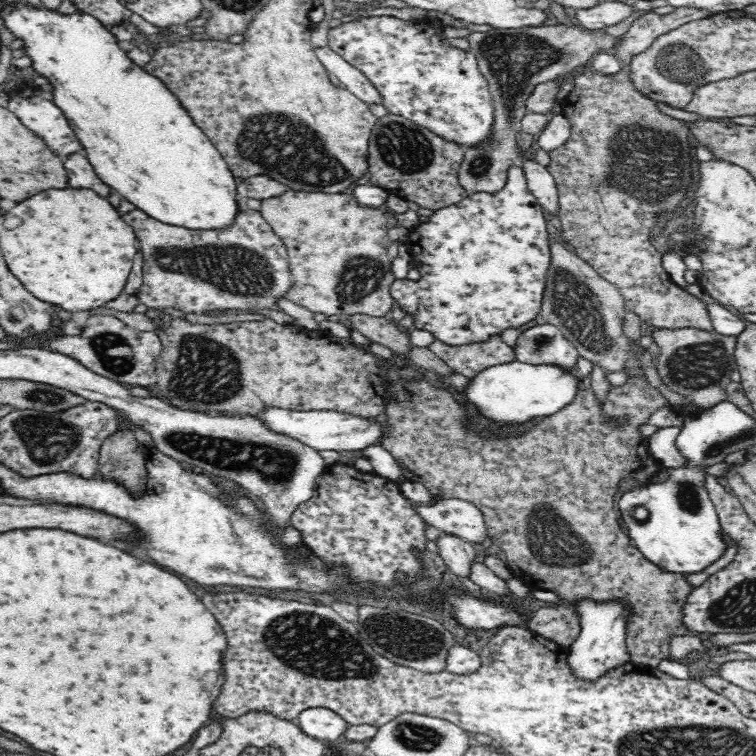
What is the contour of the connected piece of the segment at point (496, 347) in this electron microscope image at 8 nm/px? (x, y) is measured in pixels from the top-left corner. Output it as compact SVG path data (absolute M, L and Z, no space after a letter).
M496 338L488 344L480 346L446 346L442 342L432 342L428 346L430 352L436 356L444 358L448 366L452 366L456 372L468 376L468 378L478 378L484 370L490 370L500 364L510 364L518 360L518 354L514 348L506 346L502 338Z

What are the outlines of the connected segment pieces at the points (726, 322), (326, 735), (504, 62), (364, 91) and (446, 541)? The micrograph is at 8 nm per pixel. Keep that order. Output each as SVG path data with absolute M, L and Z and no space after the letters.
M674 252L672 254L666 254L664 256L664 268L670 276L670 280L674 284L678 284L680 288L684 288L684 292L688 292L692 298L698 298L700 296L700 304L706 308L708 312L708 318L714 326L714 332L720 332L724 336L738 336L742 332L742 328L746 326L746 322L742 320L742 316L738 316L736 310L724 306L722 302L718 302L716 298L712 296L702 296L702 290L698 284L688 284L686 280L686 264L680 256L676 256Z
M316 708L316 710L304 710L296 718L296 726L308 736L318 742L336 742L344 738L348 726L330 710Z
M578 22L574 26L554 24L538 30L488 30L488 32L472 32L466 36L470 44L470 52L476 58L476 66L490 82L490 92L496 106L496 134L494 144L484 150L466 150L464 162L460 166L460 188L474 194L496 194L506 186L508 168L518 160L516 154L516 134L522 130L522 118L526 116L522 110L524 100L536 90L540 84L548 84L550 80L568 78L574 68L594 60L602 50L616 48L620 38L604 30L592 30Z
M316 48L316 54L320 56L320 62L324 62L326 70L330 72L332 80L338 86L344 86L344 90L350 90L358 98L362 98L368 106L370 104L382 104L378 98L376 88L366 78L362 70L358 70L354 64L350 64L346 58L342 58L336 50L328 48Z
M444 534L438 540L438 546L440 546L440 556L444 558L444 562L452 570L452 574L472 580L472 568L474 568L474 564L478 564L476 562L478 548L468 546L464 542L444 536Z

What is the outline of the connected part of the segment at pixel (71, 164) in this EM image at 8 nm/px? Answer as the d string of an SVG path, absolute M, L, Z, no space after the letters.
M70 154L66 160L64 160L64 168L66 168L66 174L68 174L68 186L88 186L92 190L96 190L98 194L104 194L108 196L110 192L110 186L104 184L92 170L90 162L86 160L84 154Z

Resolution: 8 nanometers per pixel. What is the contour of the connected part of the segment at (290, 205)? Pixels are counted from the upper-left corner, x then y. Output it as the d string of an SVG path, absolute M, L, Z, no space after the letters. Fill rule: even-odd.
M292 192L264 200L262 216L276 230L276 236L284 240L290 254L290 266L294 276L294 288L290 294L290 302L304 306L308 310L322 312L326 316L332 314L364 314L372 318L390 318L394 310L394 302L390 298L390 286L396 280L392 274L392 260L388 256L388 246L392 244L388 238L388 218L378 208L360 206L354 196L348 194L320 194L320 192Z

